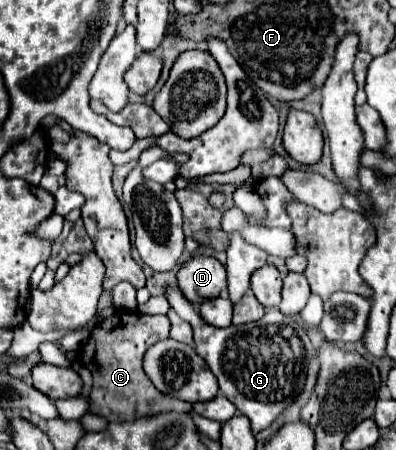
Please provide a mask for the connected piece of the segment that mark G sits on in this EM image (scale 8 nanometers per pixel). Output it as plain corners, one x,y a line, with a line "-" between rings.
167,286
165,296
179,318
191,324
195,352
205,358
207,366
217,376
221,392
237,406
241,414
251,420
251,430
255,434
269,428
303,392
307,378
305,360
315,356
315,348
303,324
295,322
291,316
281,314
277,308
271,308
257,322
249,322
245,326
215,328
203,322
201,314
189,300
183,298
183,292
177,286

